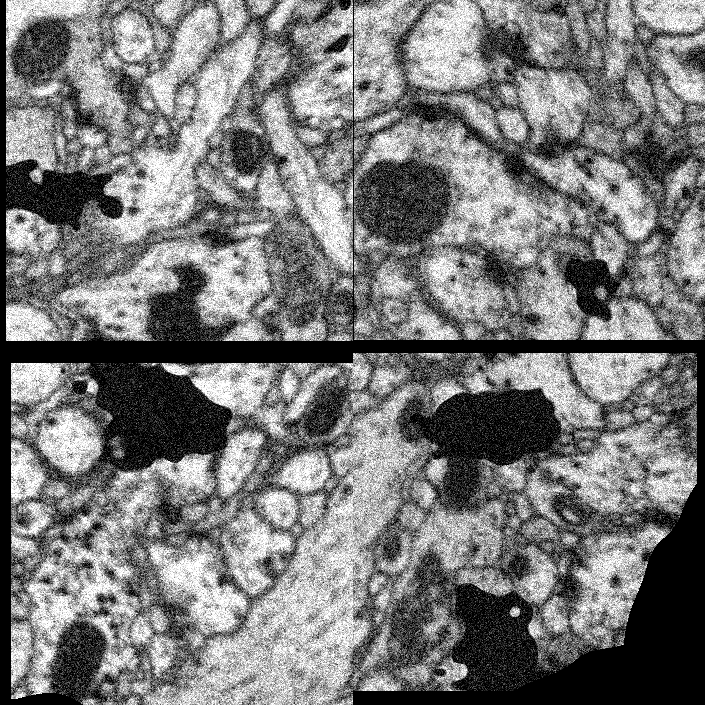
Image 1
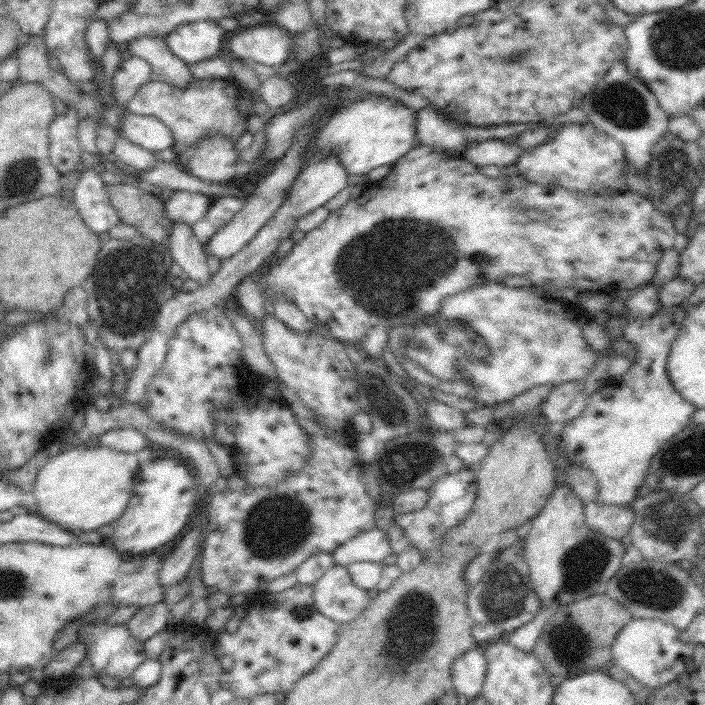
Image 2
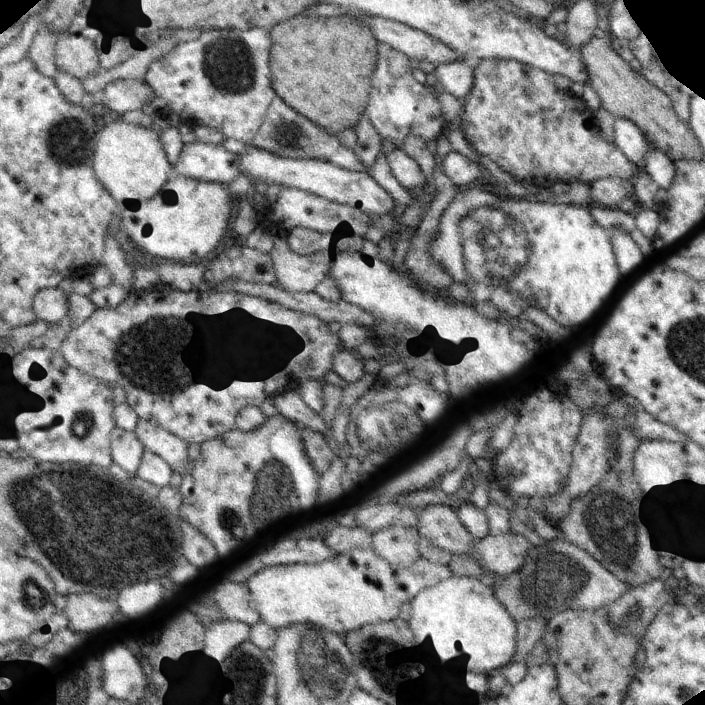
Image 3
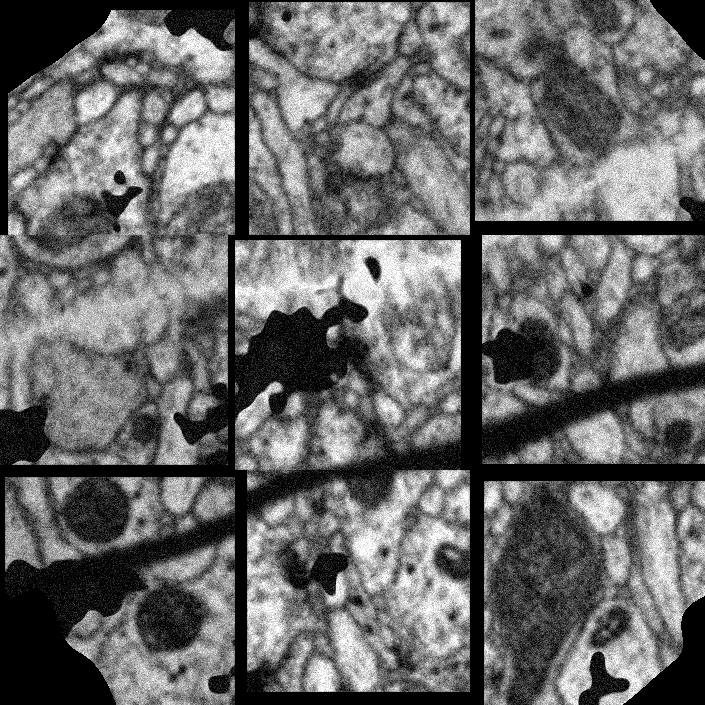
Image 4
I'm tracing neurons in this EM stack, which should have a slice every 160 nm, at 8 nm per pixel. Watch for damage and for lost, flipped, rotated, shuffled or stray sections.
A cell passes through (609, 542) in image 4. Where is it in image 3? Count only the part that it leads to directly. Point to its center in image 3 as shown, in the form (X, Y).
(85, 613)

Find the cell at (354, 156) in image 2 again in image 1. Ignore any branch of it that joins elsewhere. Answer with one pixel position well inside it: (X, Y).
(444, 52)

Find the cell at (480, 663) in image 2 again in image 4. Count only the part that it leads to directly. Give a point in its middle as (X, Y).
(601, 508)

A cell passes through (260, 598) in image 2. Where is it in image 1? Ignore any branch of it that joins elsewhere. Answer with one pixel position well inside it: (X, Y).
(202, 598)

